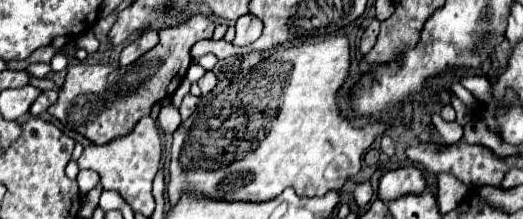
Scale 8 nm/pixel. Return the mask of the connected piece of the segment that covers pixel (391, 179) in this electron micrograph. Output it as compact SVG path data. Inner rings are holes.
M403 167L395 171L387 171L379 179L377 197L383 201L395 201L405 195L417 195L425 191L425 179L419 169Z

